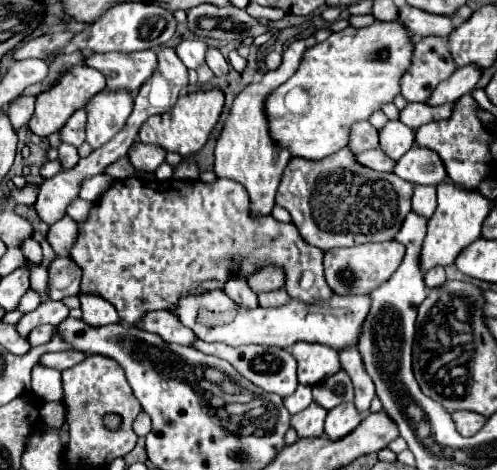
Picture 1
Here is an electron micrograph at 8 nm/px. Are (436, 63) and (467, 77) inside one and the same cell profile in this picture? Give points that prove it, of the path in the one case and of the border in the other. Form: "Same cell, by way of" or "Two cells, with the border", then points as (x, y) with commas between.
Two cells, with the border (425, 103), (432, 90), (440, 82), (450, 78), (457, 68)

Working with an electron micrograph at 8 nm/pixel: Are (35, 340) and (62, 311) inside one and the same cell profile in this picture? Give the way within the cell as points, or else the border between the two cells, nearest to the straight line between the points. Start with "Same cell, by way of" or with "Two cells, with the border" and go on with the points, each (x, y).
Two cells, with the border (27, 338), (28, 334), (36, 326), (42, 324), (51, 324), (52, 326), (56, 327)

